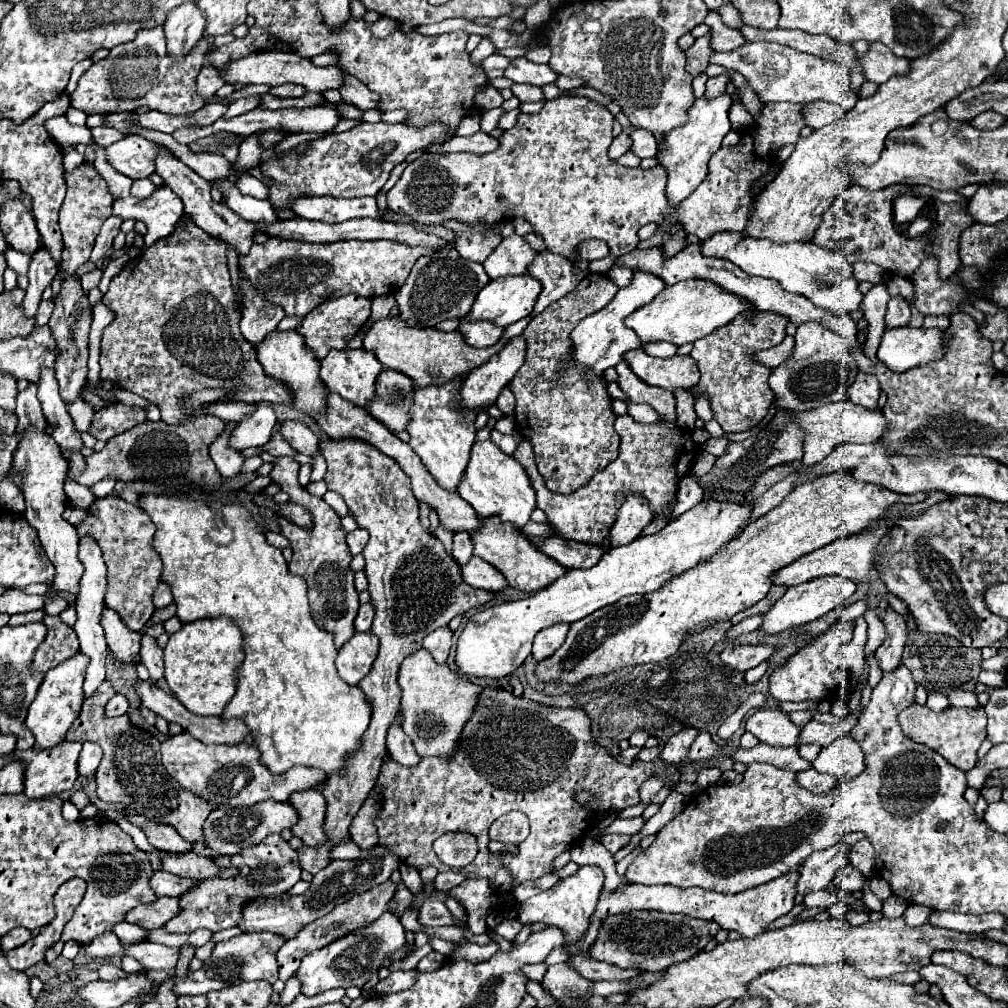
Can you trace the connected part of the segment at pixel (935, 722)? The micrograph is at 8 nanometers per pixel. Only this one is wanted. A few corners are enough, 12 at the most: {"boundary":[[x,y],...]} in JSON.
{"boundary":[[911,704],[905,736],[963,772],[985,740],[983,706],[935,712]]}

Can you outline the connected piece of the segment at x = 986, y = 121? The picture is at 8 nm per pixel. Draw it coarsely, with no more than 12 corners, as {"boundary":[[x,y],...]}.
{"boundary":[[981,112],[971,120],[973,128],[993,130],[1005,122],[997,112]]}

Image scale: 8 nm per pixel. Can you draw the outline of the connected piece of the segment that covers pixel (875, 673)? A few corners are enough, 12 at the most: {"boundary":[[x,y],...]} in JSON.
{"boundary":[[875,653],[867,659],[869,678],[867,683],[875,688],[882,678]]}

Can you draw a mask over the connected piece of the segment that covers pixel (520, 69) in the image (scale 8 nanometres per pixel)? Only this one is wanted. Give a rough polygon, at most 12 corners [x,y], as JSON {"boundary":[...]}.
{"boundary":[[525,56],[511,58],[505,76],[533,86],[551,84],[557,74]]}

